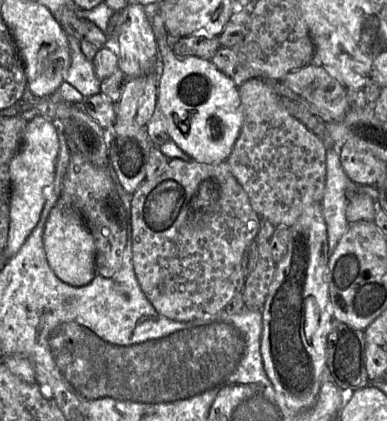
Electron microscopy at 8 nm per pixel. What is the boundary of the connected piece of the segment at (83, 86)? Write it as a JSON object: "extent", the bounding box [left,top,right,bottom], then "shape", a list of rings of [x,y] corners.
{"extent":[65,35,101,99],"shape":[[[67,35],[67,38],[71,52],[71,65],[65,82],[77,89],[85,99],[100,93],[101,81],[95,74],[93,61],[88,60],[82,53],[81,42],[72,35]]]}

